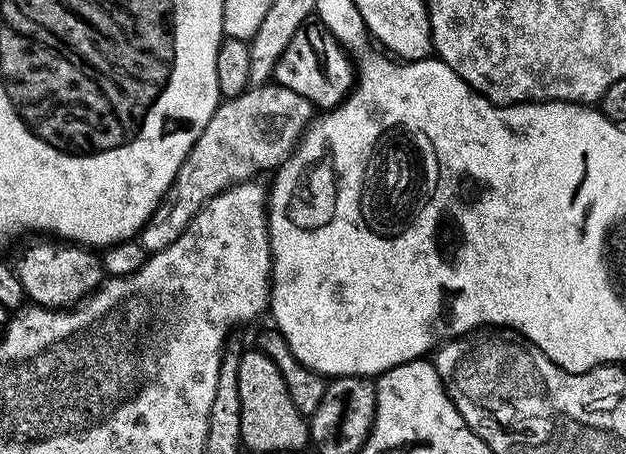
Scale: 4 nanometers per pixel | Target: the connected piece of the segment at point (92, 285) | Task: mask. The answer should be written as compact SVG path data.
M65 241L30 243L18 255L16 270L31 304L47 309L69 309L94 294L104 282L101 258L91 248Z

